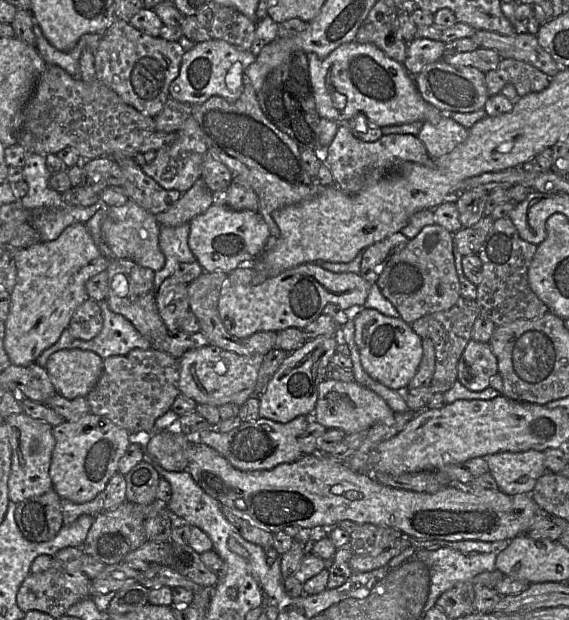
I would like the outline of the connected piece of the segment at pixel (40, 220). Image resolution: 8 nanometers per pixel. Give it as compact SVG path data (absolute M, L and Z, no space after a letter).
M26 152L23 166L23 179L28 184L28 192L19 201L31 213L30 223L39 232L41 242L57 239L65 228L74 223L87 222L104 203L98 202L88 207L76 207L67 204L62 199L62 194L53 190L49 185L51 173L46 167L46 156Z

